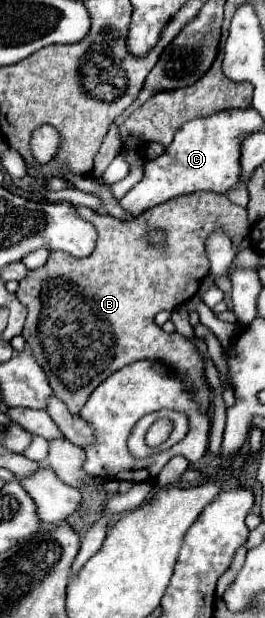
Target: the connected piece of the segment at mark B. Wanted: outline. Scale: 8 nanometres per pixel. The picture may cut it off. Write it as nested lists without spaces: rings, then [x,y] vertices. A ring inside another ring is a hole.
[[[199,190],[193,194],[171,198],[169,202],[151,208],[129,222],[117,220],[109,214],[97,214],[89,208],[77,208],[77,212],[99,232],[93,254],[87,258],[73,258],[65,252],[51,252],[47,264],[39,270],[31,270],[31,274],[21,280],[17,290],[19,302],[29,308],[23,336],[27,340],[27,346],[33,350],[35,358],[43,366],[55,396],[63,400],[73,414],[77,414],[85,406],[91,392],[113,372],[137,360],[159,360],[175,370],[175,374],[185,382],[185,388],[191,392],[193,400],[199,402],[199,410],[207,412],[209,386],[205,380],[203,354],[197,350],[191,338],[185,338],[181,334],[165,334],[155,324],[155,314],[159,310],[173,310],[187,298],[195,296],[201,280],[209,272],[209,258],[205,250],[209,234],[223,232],[229,238],[245,238],[249,234],[247,210],[231,204],[225,194]],[[149,230],[163,230],[165,244],[151,244]]]

